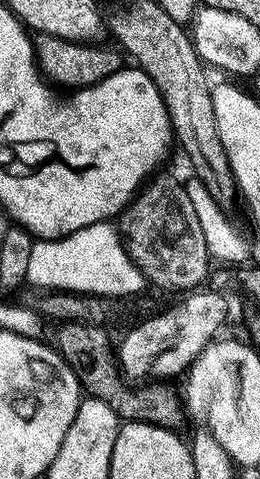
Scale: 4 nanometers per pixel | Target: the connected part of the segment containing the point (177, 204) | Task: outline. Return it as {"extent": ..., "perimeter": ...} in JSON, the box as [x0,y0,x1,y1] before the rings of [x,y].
{"extent":[118,178,209,293],"perimeter":[[[153,178],[119,216],[118,230],[128,249],[128,256],[135,261],[151,286],[153,283],[164,291],[192,293],[209,282],[207,243],[192,198],[185,188],[180,188],[172,179],[160,178]]]}

